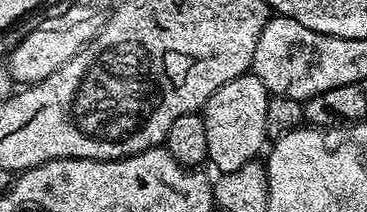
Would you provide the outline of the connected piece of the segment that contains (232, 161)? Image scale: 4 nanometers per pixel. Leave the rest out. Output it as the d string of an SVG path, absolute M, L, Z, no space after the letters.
M252 74L233 78L233 82L225 82L225 86L221 86L221 90L217 90L213 98L209 98L201 115L205 122L207 160L215 163L216 173L241 170L241 166L260 155L259 151L264 151L269 140L265 130L265 106L268 99L267 88L259 77Z

